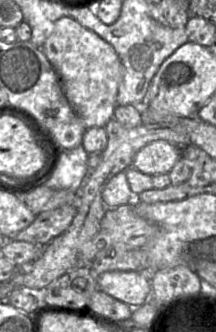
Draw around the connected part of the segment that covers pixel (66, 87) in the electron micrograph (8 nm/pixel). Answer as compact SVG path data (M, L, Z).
M62 17L55 22L52 34L41 49L57 72L68 102L86 129L105 127L114 116L124 75L124 67L113 46L73 18Z

